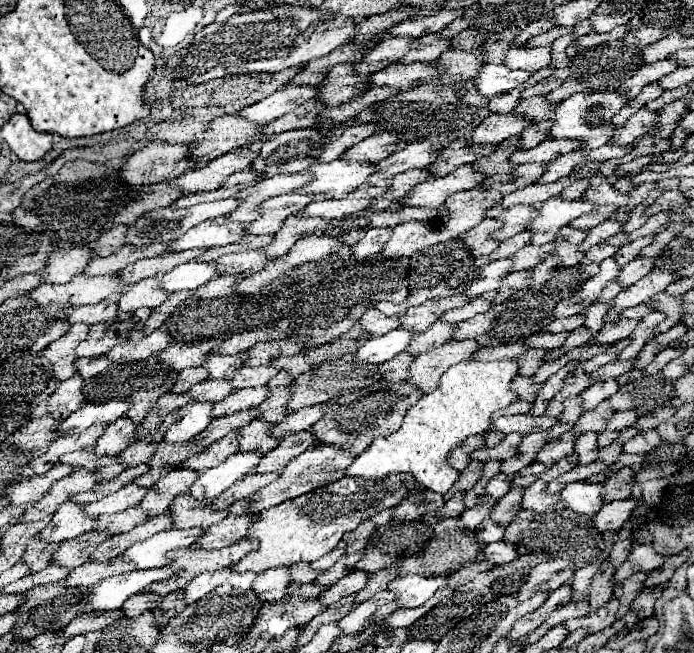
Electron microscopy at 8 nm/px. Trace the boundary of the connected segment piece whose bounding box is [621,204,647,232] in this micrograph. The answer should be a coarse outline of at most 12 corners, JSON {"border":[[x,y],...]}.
{"border":[[645,204],[629,212],[627,222],[623,222],[623,232],[637,230],[645,224],[643,214]]}

